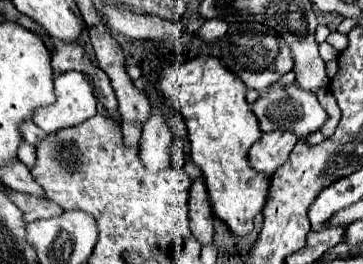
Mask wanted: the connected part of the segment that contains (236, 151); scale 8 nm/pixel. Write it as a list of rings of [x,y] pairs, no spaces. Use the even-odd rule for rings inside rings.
[[[197,56],[177,66],[161,66],[157,70],[157,92],[181,112],[187,124],[191,144],[191,160],[201,170],[207,182],[213,214],[227,222],[235,236],[245,236],[253,230],[255,216],[263,210],[269,192],[269,178],[255,172],[247,164],[247,150],[261,136],[259,122],[251,112],[245,92],[247,86],[227,70],[215,56]]]

